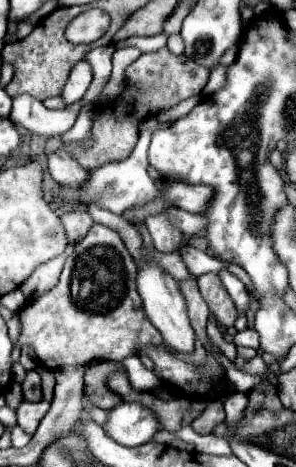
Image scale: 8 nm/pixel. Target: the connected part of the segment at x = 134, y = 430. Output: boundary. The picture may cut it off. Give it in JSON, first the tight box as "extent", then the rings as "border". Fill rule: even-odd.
{"extent":[104,402,160,446],"border":[[[122,402],[108,412],[104,432],[122,446],[142,446],[158,432],[160,422],[152,410],[138,402]]]}

